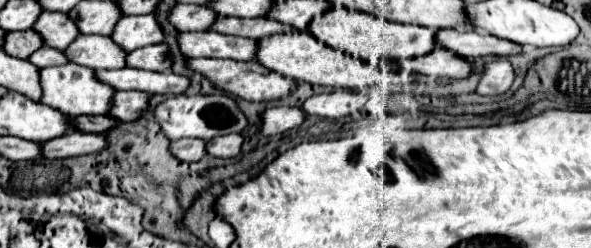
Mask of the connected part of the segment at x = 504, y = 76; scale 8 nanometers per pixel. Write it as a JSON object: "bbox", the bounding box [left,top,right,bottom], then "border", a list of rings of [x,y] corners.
{"bbox":[476,58,514,96],"border":[[[498,58],[498,60],[488,62],[484,66],[484,72],[482,72],[482,78],[476,86],[476,92],[486,94],[486,96],[504,94],[510,88],[512,80],[514,80],[514,72],[512,72],[510,62]]]}

